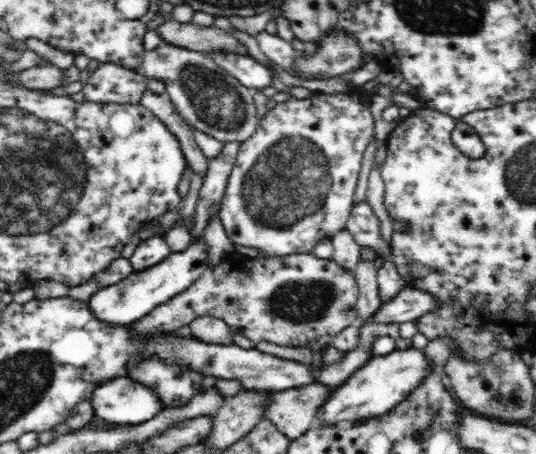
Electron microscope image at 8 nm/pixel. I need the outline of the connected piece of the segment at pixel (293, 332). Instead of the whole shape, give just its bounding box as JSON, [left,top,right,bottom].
[130,253,358,351]

